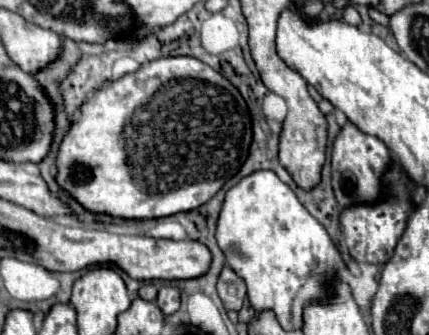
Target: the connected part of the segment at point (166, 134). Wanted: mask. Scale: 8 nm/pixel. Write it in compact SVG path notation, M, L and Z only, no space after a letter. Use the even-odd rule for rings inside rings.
M191 56L159 58L97 90L81 106L81 120L73 122L57 152L57 184L95 214L143 220L189 212L211 200L239 172L251 140L247 104L225 76Z

